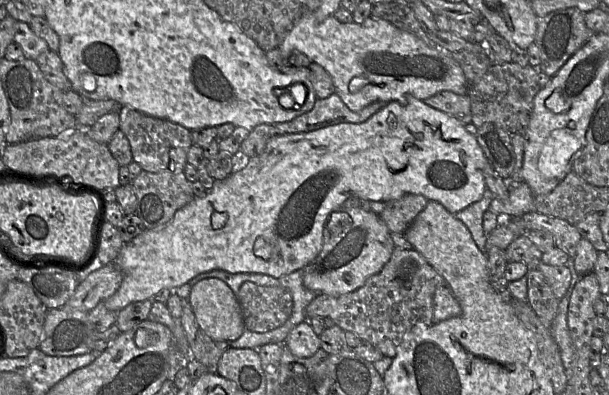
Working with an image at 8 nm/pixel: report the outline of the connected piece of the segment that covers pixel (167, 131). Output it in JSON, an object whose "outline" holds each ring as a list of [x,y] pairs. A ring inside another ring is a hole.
{"outline":[[[121,106],[119,111],[120,129],[127,137],[133,161],[138,163],[143,171],[149,172],[183,172],[187,164],[187,153],[189,148],[193,145],[191,131],[177,123],[155,118],[146,115],[139,110],[133,109],[129,106]]]}

